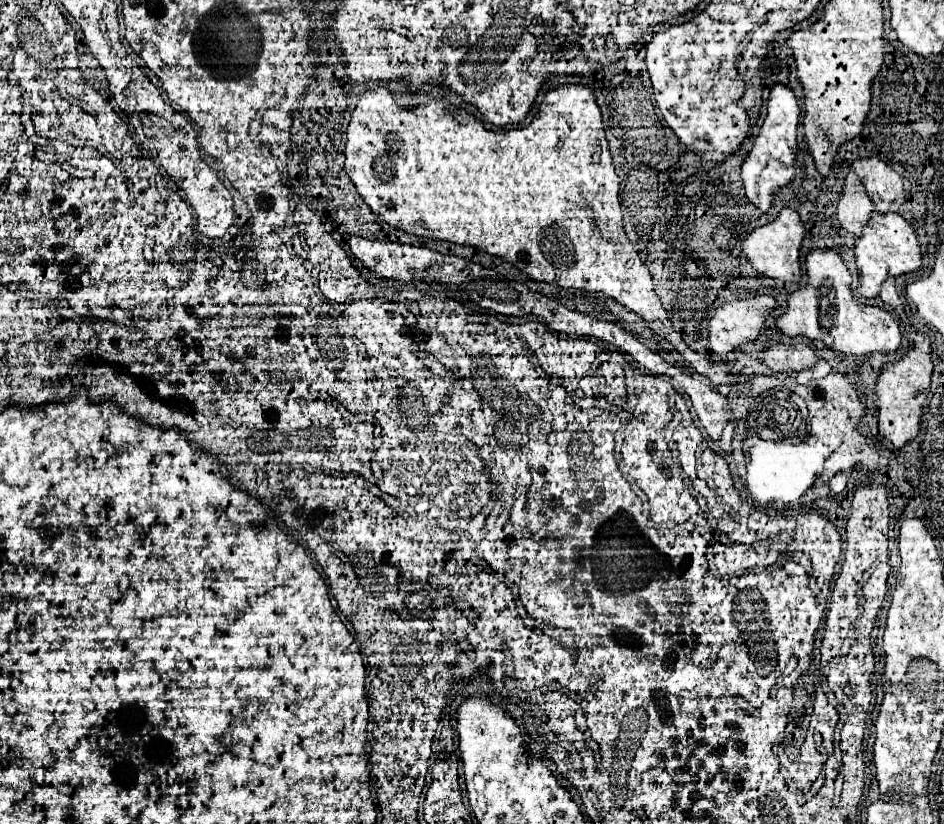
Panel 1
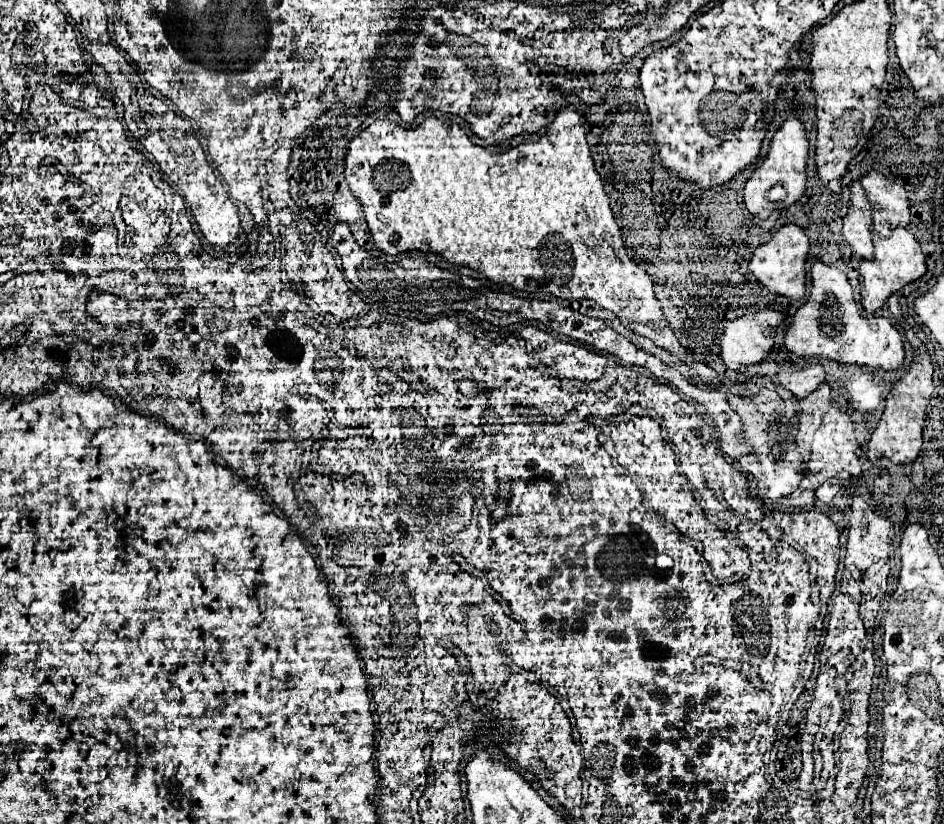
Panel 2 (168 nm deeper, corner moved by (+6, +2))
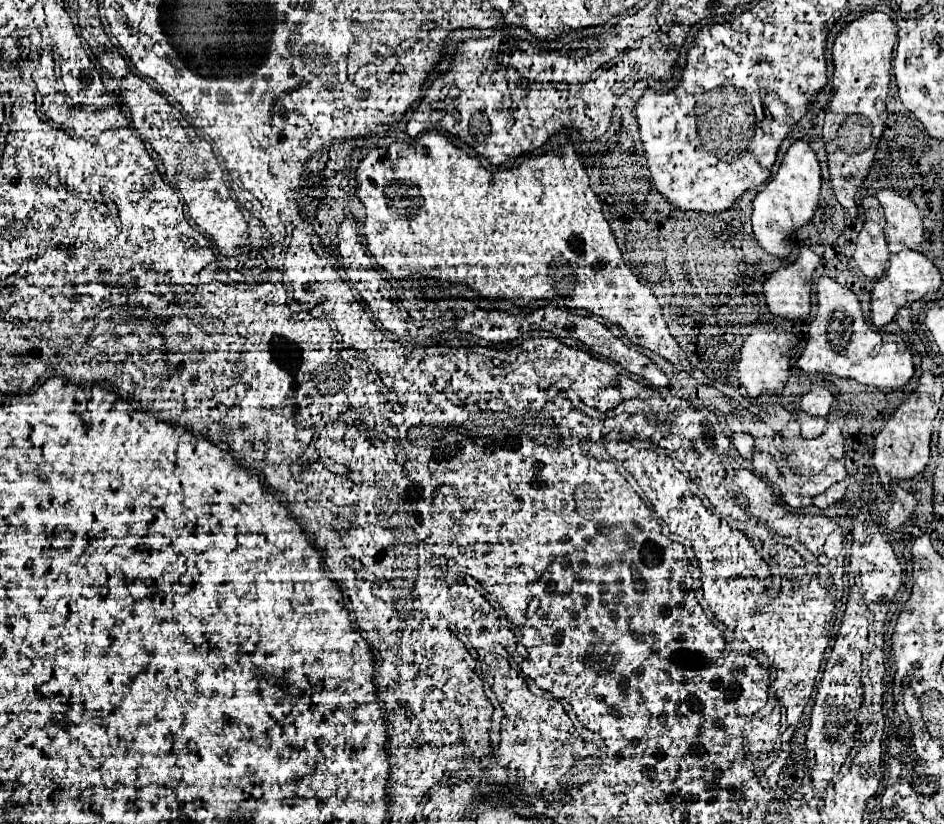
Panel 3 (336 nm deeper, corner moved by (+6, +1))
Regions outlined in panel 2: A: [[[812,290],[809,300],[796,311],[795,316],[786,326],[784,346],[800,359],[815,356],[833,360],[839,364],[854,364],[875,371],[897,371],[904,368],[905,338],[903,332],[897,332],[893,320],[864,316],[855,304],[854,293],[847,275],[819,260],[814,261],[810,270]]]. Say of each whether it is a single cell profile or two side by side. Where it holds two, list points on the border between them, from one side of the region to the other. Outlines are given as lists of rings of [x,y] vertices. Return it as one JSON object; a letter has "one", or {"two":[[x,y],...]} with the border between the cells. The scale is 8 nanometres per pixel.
{"A":"one"}

